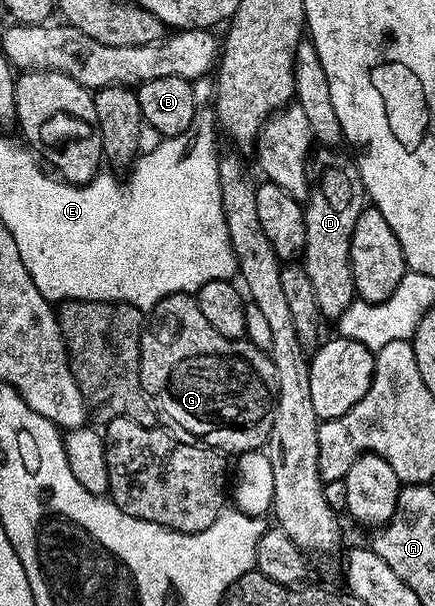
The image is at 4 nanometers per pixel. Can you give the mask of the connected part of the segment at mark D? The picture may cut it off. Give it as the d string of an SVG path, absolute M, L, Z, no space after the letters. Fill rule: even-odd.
M319 147L310 154L307 174L307 196L303 205L305 219L305 247L301 264L313 283L313 295L317 295L317 307L324 318L337 319L357 300L353 271L351 270L351 240L353 227L357 227L357 215L365 208L365 190L358 164L338 148Z

